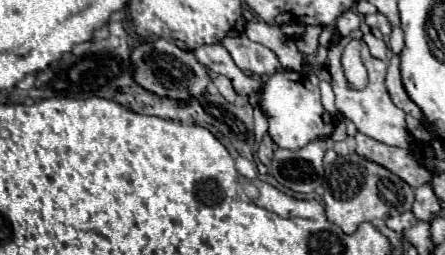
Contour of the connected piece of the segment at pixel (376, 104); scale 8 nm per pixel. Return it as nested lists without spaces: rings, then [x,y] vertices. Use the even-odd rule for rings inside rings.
[[[354,31],[352,35],[340,37],[338,43],[330,45],[330,49],[328,49],[328,59],[326,59],[326,63],[316,71],[316,77],[318,77],[318,79],[324,79],[324,81],[328,81],[328,83],[332,85],[332,91],[334,91],[334,95],[336,95],[336,107],[338,107],[338,111],[344,113],[344,117],[350,119],[350,121],[356,125],[356,129],[358,129],[360,133],[364,133],[364,135],[368,135],[368,137],[380,141],[380,143],[386,143],[386,145],[410,147],[410,143],[408,143],[406,119],[404,119],[406,113],[404,113],[402,109],[398,109],[398,107],[392,103],[392,99],[390,99],[390,95],[388,95],[388,91],[386,91],[386,85],[384,85],[386,63],[374,59],[374,57],[370,55],[370,51],[368,51],[368,47],[366,47],[364,41],[362,41],[362,61],[364,61],[364,65],[366,65],[366,69],[368,69],[368,79],[370,79],[370,83],[368,83],[368,87],[362,89],[362,91],[352,91],[352,89],[348,89],[348,85],[346,85],[346,77],[344,77],[342,67],[340,67],[340,55],[342,55],[344,45],[346,45],[350,39],[360,39],[360,37],[362,37],[362,31]]]

